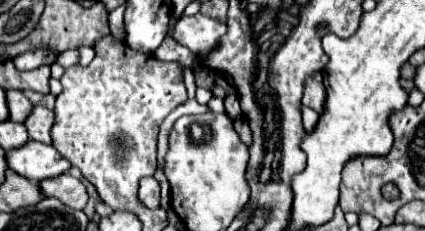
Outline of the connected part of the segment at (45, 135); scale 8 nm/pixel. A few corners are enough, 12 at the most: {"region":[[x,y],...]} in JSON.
{"region":[[34,107],[26,119],[30,139],[52,145],[54,111]]}

